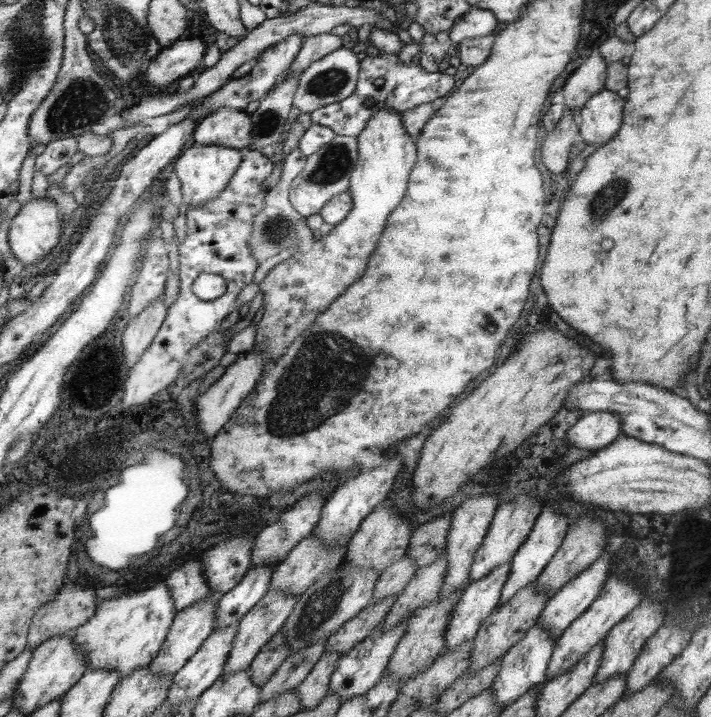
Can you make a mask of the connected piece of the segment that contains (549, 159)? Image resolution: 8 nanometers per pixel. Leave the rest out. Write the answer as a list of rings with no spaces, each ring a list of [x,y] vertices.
[[[566,108],[565,113],[562,118],[558,121],[557,127],[554,130],[547,131],[544,142],[542,142],[542,148],[540,148],[540,154],[542,155],[539,159],[542,160],[544,168],[552,175],[562,175],[564,170],[569,168],[568,154],[570,153],[570,148],[574,144],[574,136],[578,134],[578,121],[574,120],[572,116],[573,109]]]

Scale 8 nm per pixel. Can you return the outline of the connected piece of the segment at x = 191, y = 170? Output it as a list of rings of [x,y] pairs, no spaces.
[[[193,145],[184,150],[174,164],[175,172],[181,182],[183,202],[188,206],[199,206],[209,200],[214,200],[226,187],[230,179],[236,174],[244,159],[244,152],[222,145]]]

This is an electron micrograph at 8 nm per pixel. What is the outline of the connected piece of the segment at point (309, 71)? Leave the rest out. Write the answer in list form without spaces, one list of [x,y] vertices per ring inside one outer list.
[[[345,45],[317,60],[300,74],[293,105],[299,108],[302,113],[311,113],[314,109],[348,98],[355,91],[360,62],[350,45]]]

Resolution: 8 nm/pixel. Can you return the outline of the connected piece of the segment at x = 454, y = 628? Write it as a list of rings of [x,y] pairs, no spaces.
[[[507,563],[494,569],[484,579],[472,581],[465,587],[460,602],[453,608],[453,620],[449,624],[448,643],[444,651],[475,639],[483,621],[499,606],[511,572],[512,566]]]

